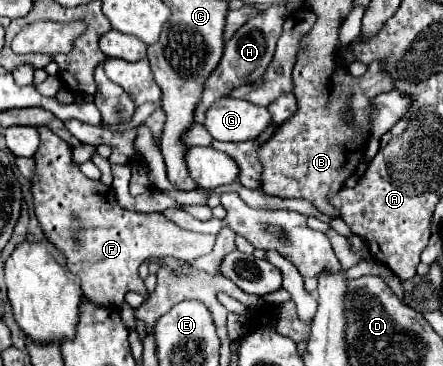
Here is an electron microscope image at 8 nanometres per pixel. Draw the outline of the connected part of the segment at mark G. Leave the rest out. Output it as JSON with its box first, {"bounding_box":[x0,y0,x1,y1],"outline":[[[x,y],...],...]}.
{"bounding_box":[205,97,271,141],"outline":[[[225,97],[205,113],[205,129],[217,141],[257,139],[267,125],[271,125],[267,109],[243,99]]]}

